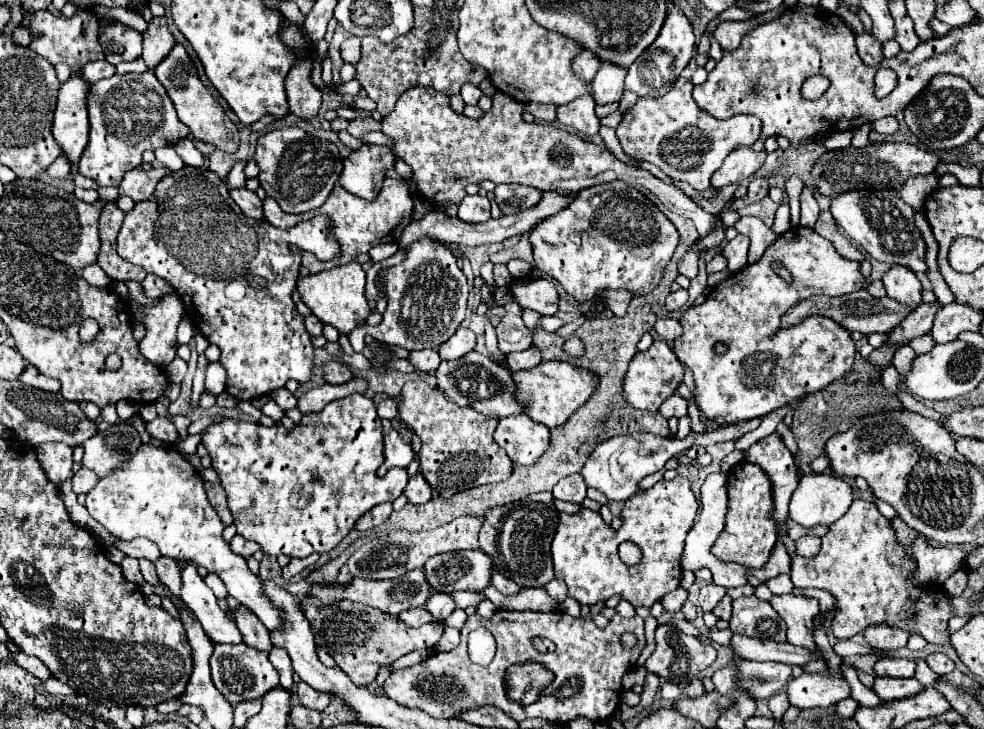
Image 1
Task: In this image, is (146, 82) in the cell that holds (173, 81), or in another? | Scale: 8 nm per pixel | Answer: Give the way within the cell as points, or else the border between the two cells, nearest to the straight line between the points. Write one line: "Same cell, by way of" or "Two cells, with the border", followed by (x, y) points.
Two cells, with the border (154, 70), (158, 81), (166, 88), (180, 121), (183, 121), (190, 128), (190, 137)

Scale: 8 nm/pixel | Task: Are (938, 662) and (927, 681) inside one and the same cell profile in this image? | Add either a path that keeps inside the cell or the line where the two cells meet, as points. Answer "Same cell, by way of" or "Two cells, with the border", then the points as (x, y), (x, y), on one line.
Two cells, with the border (925, 660), (928, 664), (928, 667), (932, 669), (934, 673), (937, 673), (941, 676)

